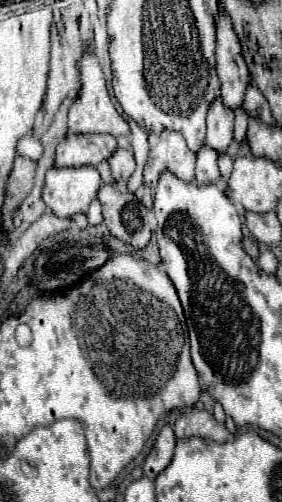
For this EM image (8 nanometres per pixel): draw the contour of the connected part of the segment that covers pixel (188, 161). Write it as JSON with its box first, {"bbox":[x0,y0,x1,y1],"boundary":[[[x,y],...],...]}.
{"bbox":[144,131,196,187],"boundary":[[[164,131],[158,137],[158,143],[150,149],[148,163],[144,167],[144,185],[156,187],[160,173],[172,171],[178,179],[194,181],[194,163],[196,153],[192,153],[184,137],[176,131]]]}

